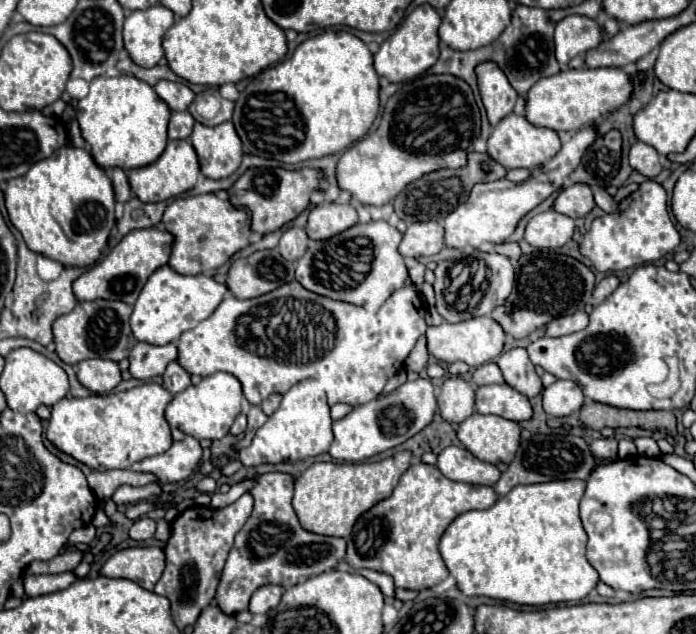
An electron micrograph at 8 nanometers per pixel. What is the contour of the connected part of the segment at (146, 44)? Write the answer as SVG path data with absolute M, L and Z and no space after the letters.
M164 6L130 12L124 20L124 48L134 64L154 68L162 56L162 36L174 24L174 14Z

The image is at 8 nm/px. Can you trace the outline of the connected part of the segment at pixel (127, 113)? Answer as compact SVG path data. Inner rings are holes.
M98 76L90 82L90 92L86 98L82 98L78 102L78 110L76 110L76 118L82 130L82 138L90 144L90 154L94 158L94 162L100 168L122 168L122 170L132 170L132 168L142 168L148 166L150 162L154 162L166 148L168 142L168 118L170 118L170 108L166 106L166 102L162 102L154 88L148 86L146 82L134 78L134 76L116 76L116 78L106 78L106 76Z

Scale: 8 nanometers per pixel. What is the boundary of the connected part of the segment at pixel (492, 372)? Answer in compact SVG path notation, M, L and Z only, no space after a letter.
M488 362L488 364L482 364L480 368L474 370L472 374L472 382L476 386L486 386L486 384L502 384L504 378L502 378L502 372L500 368L494 364L494 362Z

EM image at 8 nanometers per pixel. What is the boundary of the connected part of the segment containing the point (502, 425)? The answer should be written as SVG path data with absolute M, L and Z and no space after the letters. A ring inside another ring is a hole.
M474 412L458 426L456 436L478 460L510 464L520 444L520 426L502 416Z

